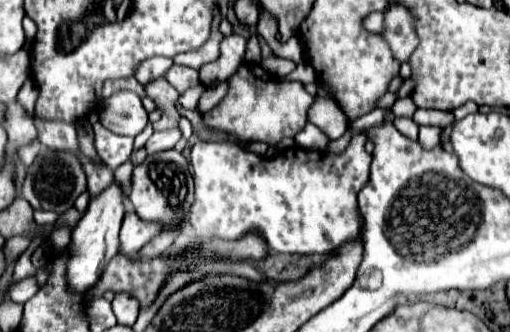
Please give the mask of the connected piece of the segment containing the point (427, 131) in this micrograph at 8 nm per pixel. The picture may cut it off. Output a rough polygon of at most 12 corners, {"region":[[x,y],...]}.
{"region":[[420,127],[420,143],[430,149],[440,143],[440,127]]}

